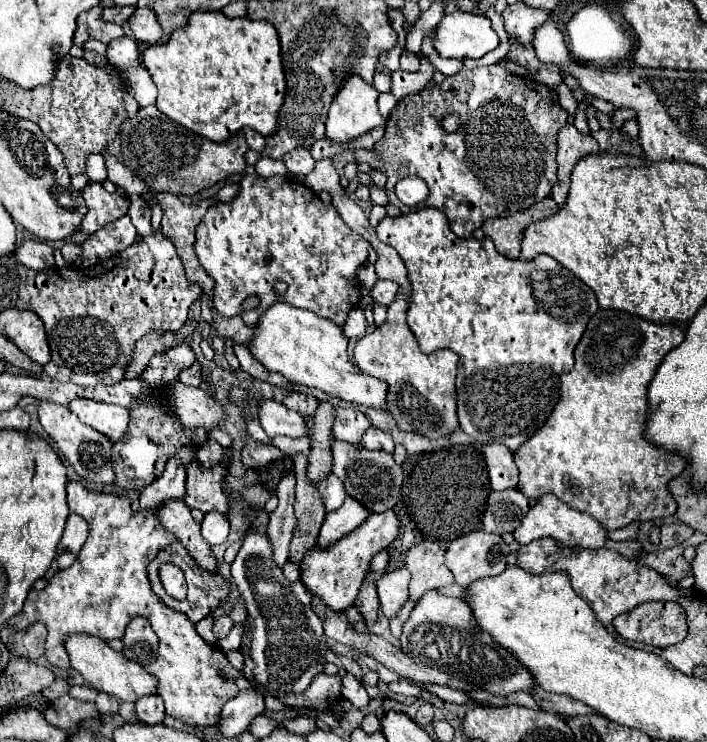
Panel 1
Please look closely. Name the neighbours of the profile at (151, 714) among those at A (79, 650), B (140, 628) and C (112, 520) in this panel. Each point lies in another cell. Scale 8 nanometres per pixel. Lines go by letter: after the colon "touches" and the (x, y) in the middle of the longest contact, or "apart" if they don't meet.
A: touches (145, 696)
B: apart
C: touches (163, 701)

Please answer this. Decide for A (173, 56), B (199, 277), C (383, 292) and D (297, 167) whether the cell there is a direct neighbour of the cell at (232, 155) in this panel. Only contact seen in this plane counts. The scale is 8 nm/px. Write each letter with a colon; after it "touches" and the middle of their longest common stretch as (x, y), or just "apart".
A: touches (191, 129)
B: touches (166, 192)
C: apart
D: apart

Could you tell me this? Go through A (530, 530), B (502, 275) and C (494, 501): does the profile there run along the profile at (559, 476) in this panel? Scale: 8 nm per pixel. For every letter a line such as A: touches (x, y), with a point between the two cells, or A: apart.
A: touches (574, 508)
B: touches (560, 384)
C: touches (524, 494)

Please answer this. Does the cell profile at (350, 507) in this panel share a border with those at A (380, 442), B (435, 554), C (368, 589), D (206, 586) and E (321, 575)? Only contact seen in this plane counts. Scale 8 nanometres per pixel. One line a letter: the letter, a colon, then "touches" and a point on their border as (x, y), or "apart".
A: apart
B: apart
C: apart
D: apart
E: touches (344, 535)

